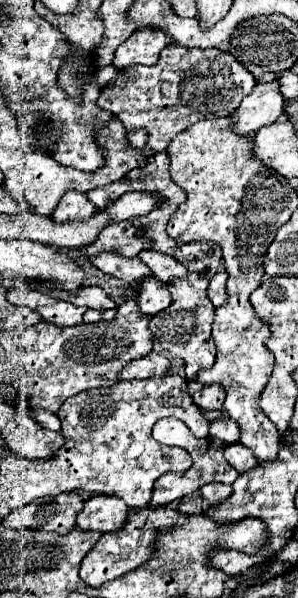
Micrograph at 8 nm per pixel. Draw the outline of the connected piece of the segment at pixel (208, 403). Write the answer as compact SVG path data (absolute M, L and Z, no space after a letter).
M209 385L201 391L197 391L193 395L193 401L199 409L207 409L207 411L215 411L215 409L223 409L223 389L219 385Z

